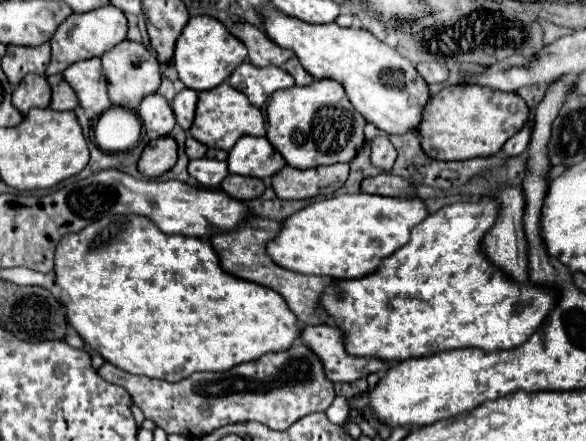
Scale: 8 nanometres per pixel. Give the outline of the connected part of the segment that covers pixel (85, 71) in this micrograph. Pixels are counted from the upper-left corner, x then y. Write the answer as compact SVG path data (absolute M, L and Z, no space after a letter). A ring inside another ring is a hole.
M100 58L80 60L64 70L66 82L76 90L80 106L92 110L92 116L100 116L112 106L106 92L106 76L102 72Z

